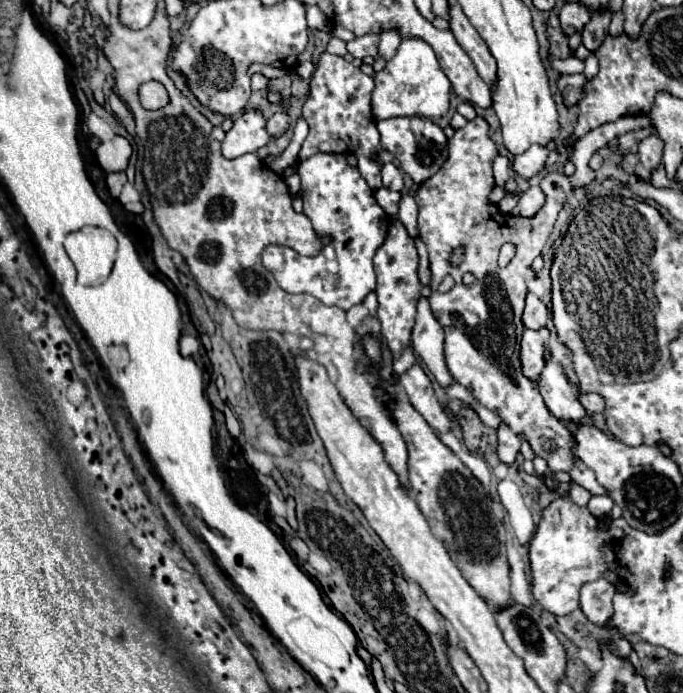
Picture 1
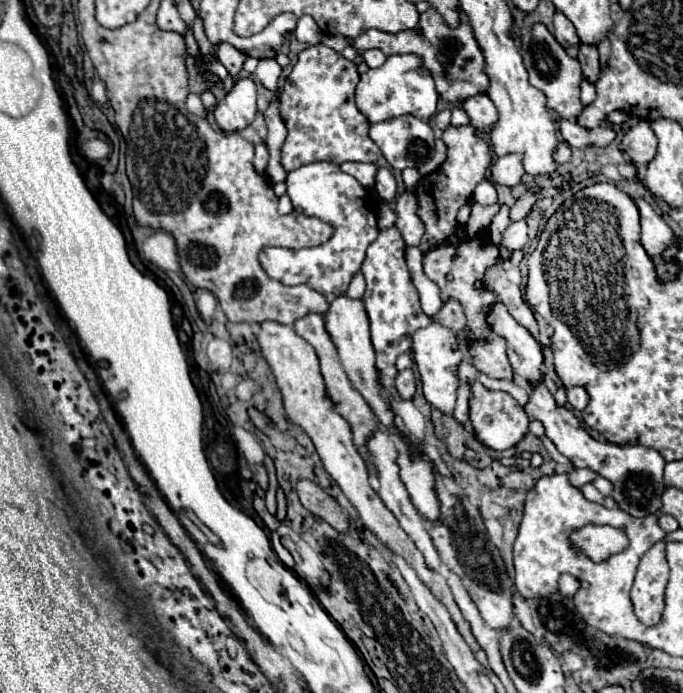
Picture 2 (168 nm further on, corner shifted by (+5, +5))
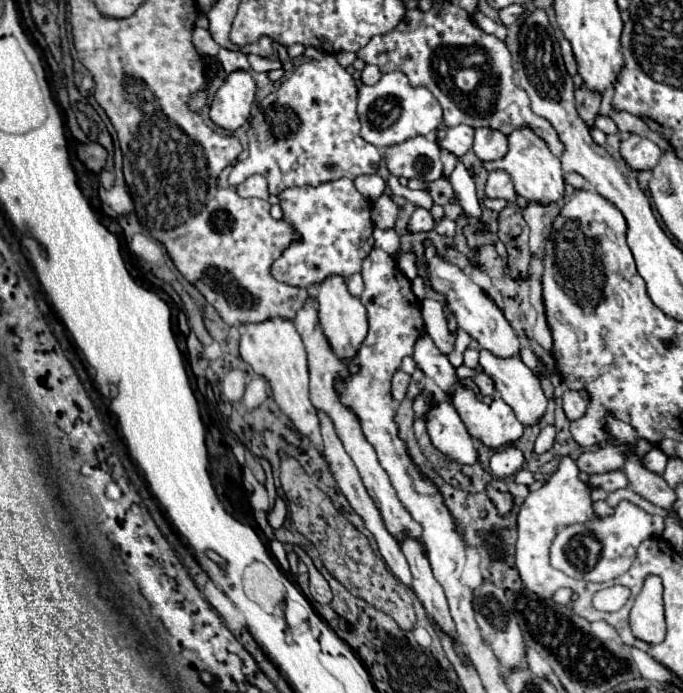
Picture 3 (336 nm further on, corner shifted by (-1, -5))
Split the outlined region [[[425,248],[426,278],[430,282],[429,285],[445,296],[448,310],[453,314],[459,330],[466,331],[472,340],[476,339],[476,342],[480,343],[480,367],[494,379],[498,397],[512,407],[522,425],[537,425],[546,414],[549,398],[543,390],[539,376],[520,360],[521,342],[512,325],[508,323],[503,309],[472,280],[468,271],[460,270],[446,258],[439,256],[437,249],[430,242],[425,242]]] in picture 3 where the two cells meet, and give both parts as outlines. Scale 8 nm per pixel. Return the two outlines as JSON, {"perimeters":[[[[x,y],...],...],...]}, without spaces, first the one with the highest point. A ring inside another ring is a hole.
{"perimeters":[[[[428,241],[425,242],[425,257],[427,258],[426,278],[429,285],[443,294],[448,303],[448,310],[453,314],[459,330],[464,330],[470,337],[480,343],[481,348],[496,355],[496,358],[520,358],[522,348],[519,336],[512,325],[508,323],[503,309],[500,309],[493,299],[483,291],[482,287],[472,280],[468,271],[460,270],[446,258],[437,254],[437,249]]],[[[483,348],[480,350],[480,367],[488,373],[492,379],[498,392],[498,397],[501,397],[504,402],[508,403],[516,418],[519,419],[522,425],[533,427],[540,422],[540,419],[546,414],[549,398],[547,398],[539,376],[534,374],[534,371],[520,360],[520,358],[501,359],[496,358],[496,355],[490,353]]]]}

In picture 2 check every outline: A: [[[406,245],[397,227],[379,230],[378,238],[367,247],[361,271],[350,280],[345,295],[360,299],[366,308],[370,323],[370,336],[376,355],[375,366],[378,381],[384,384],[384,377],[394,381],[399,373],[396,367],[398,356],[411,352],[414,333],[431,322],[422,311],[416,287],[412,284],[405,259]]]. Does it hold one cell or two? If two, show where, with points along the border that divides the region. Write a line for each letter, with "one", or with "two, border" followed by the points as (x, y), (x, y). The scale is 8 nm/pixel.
A: two, border (361, 271), (365, 282), (361, 299)

